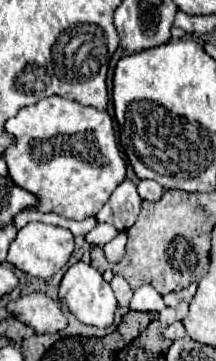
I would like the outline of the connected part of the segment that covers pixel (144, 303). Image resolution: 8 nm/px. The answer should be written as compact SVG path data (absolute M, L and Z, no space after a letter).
M150 284L140 286L130 302L130 310L138 310L138 312L160 312L164 308L166 306L162 302L162 296Z

